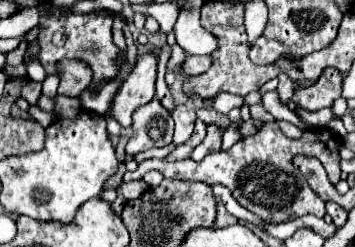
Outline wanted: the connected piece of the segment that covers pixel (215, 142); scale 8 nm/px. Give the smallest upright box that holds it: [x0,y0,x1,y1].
[192,123,224,161]

